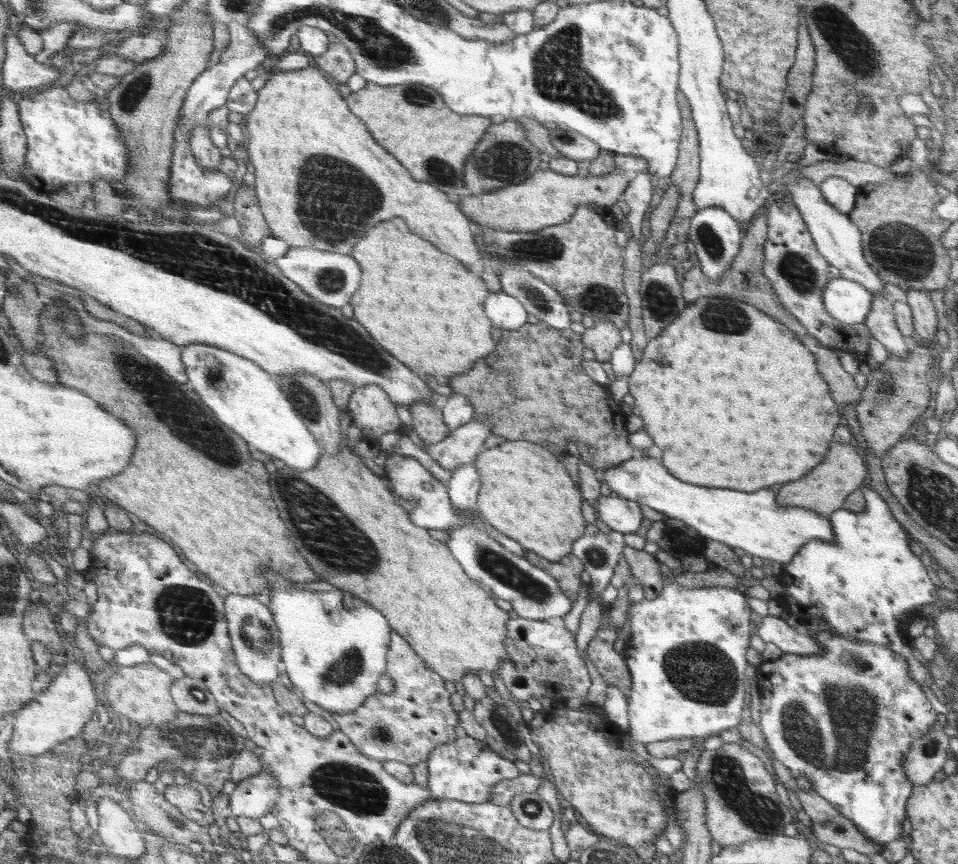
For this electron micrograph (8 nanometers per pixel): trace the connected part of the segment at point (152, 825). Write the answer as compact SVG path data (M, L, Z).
M140 781L134 783L129 790L129 809L133 815L147 824L148 830L158 833L163 839L166 839L174 844L182 843L184 845L199 842L210 847L212 836L208 832L208 827L202 826L199 822L192 820L186 816L175 804L172 804L165 793L161 794L156 789L152 782Z

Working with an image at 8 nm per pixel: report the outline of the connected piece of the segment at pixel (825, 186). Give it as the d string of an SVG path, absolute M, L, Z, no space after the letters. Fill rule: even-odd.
M829 176L821 182L819 187L824 200L842 214L848 214L855 208L857 187L845 178Z

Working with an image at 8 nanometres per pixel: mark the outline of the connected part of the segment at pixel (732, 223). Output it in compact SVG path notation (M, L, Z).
M716 206L697 210L691 219L690 239L696 247L698 262L708 280L719 280L732 264L741 247L743 232L739 224L724 209Z

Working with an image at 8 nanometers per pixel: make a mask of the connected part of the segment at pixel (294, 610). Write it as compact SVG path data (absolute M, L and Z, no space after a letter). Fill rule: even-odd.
M268 569L263 576L270 580L270 610L278 631L281 660L284 670L294 689L304 700L312 701L331 713L350 712L369 698L378 694L377 683L385 672L386 652L390 642L390 626L386 618L372 606L364 604L356 608L346 608L340 590L330 592L308 592L296 590L293 583L276 571Z

